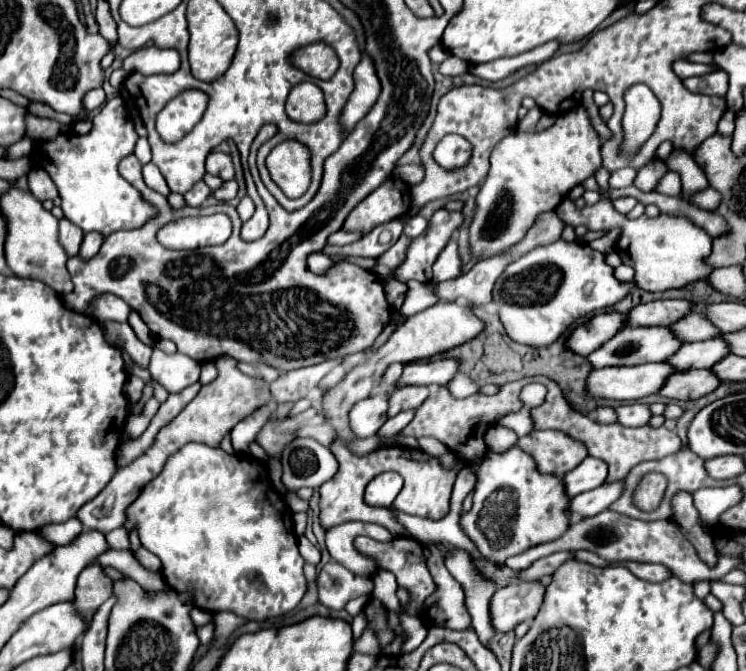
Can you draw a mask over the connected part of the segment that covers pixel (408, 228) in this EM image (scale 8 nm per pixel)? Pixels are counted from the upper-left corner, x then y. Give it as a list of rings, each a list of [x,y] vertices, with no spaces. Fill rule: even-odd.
[[[415,216],[415,218],[411,218],[411,220],[405,222],[405,230],[403,230],[403,234],[415,238],[415,236],[419,236],[419,234],[423,234],[423,232],[427,230],[427,224],[429,224],[427,218],[423,218],[423,216]]]

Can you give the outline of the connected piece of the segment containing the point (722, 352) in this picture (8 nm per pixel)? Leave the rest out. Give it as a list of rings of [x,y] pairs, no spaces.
[[[713,338],[705,342],[689,342],[683,344],[673,358],[667,362],[675,366],[677,370],[691,370],[691,368],[711,368],[715,366],[721,358],[729,356],[729,344],[723,338]]]

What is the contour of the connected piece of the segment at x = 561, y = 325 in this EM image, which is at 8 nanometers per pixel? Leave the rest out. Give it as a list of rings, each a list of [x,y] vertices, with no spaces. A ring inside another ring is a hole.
[[[557,240],[549,246],[537,246],[533,252],[523,254],[519,260],[511,262],[493,288],[493,300],[499,306],[499,320],[507,332],[507,336],[525,346],[549,346],[555,342],[577,318],[591,314],[595,310],[603,310],[607,306],[617,304],[631,292],[629,284],[621,284],[613,276],[613,268],[605,264],[605,256],[595,252],[585,242],[565,242]]]

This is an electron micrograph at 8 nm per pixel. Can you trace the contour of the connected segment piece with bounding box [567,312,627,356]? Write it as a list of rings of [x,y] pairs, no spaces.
[[[619,312],[597,314],[571,334],[567,346],[575,354],[587,356],[599,346],[603,346],[609,338],[613,338],[613,334],[617,334],[621,328],[625,328],[625,324],[627,324],[625,314],[619,314]]]

